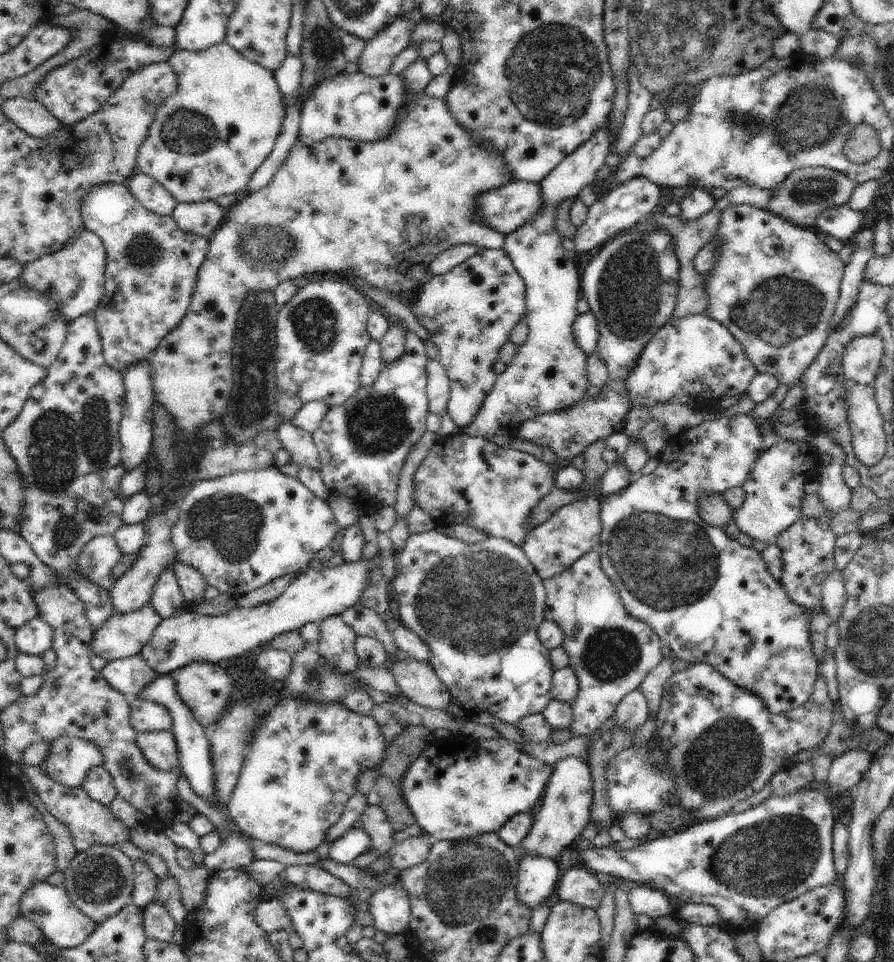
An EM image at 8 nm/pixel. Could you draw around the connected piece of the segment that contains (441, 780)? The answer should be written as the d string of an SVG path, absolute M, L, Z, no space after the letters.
M464 733L461 736L452 734L442 740L432 740L428 746L420 752L420 754L409 764L408 770L404 773L399 784L400 794L403 796L405 803L414 815L415 822L421 826L421 829L428 835L433 836L439 841L459 841L470 840L471 838L486 834L497 833L507 820L510 820L515 814L528 812L532 807L536 806L536 802L540 801L545 794L545 788L549 783L549 778L553 773L552 765L546 764L544 761L531 757L528 753L523 753L518 745L504 738L500 739L477 739L475 736L470 737Z

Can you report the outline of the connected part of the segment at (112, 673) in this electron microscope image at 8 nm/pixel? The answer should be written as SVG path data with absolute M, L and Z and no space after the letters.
M140 653L107 662L101 673L112 688L131 698L158 676Z

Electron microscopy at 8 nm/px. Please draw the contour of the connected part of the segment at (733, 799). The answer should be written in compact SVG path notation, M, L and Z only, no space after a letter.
M706 663L691 664L688 668L672 673L664 683L659 713L655 718L655 740L665 745L669 768L675 782L677 804L689 811L689 822L697 823L717 819L730 813L738 802L748 800L770 784L778 771L792 763L802 750L814 749L828 736L836 714L833 700L827 691L825 678L818 675L810 698L797 709L772 714L753 692L730 682L722 673Z

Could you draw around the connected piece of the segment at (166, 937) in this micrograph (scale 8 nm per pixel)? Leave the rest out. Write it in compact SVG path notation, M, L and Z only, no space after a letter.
M158 902L147 904L141 912L144 932L147 939L156 939L172 943L174 929L177 925L174 917Z

